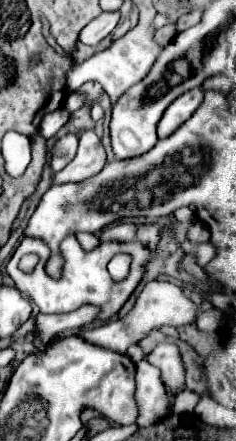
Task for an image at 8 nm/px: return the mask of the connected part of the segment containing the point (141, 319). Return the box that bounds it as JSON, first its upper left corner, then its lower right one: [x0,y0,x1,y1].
[82,280,198,354]

